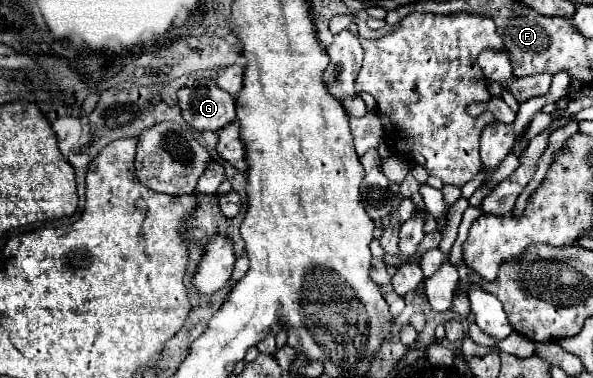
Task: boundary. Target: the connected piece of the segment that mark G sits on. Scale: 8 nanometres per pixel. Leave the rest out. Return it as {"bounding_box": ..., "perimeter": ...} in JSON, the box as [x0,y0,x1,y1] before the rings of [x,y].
{"bounding_box":[177,82,235,130],"perimeter":[[[215,82],[183,86],[177,90],[183,120],[195,130],[221,130],[235,120],[235,98]]]}

